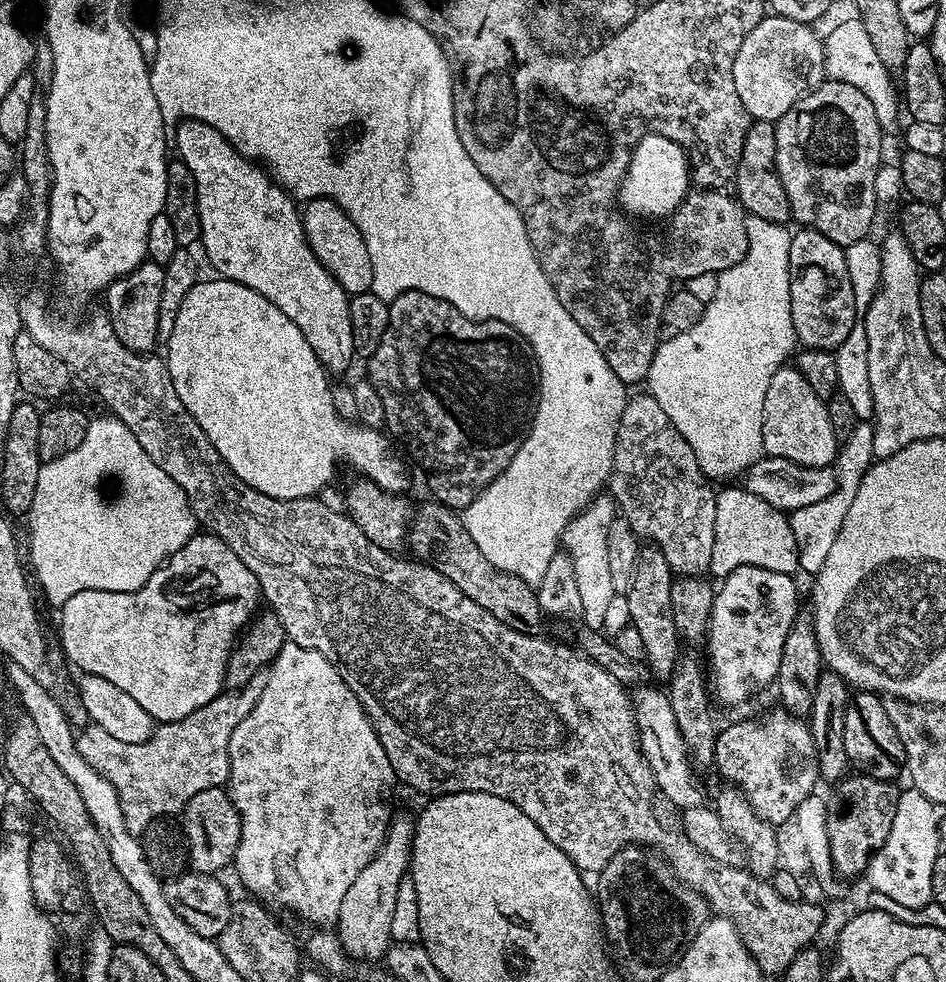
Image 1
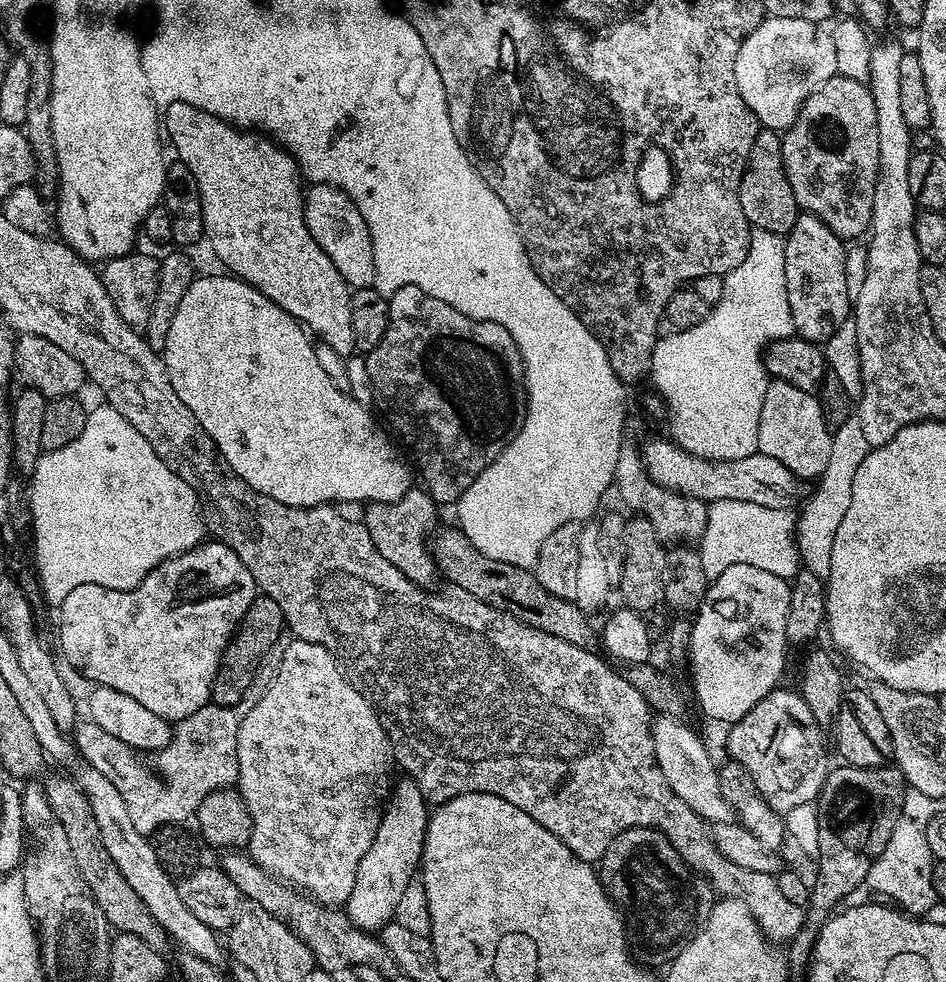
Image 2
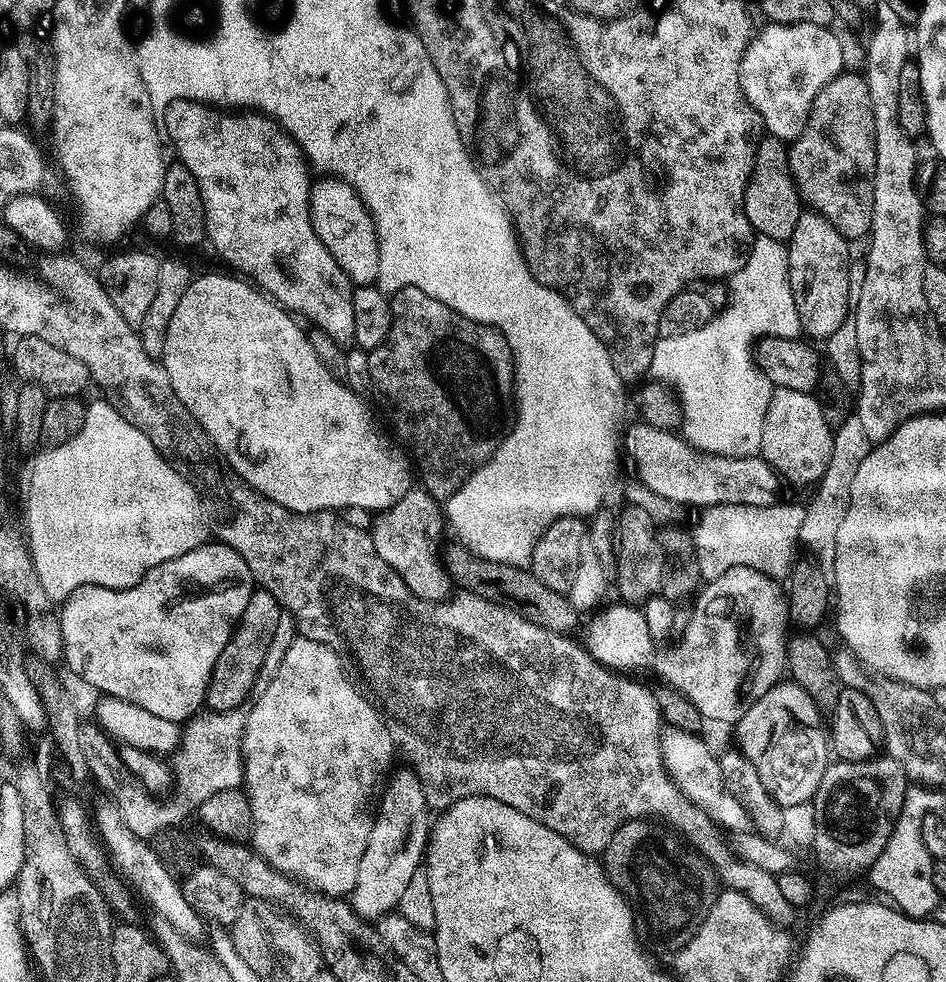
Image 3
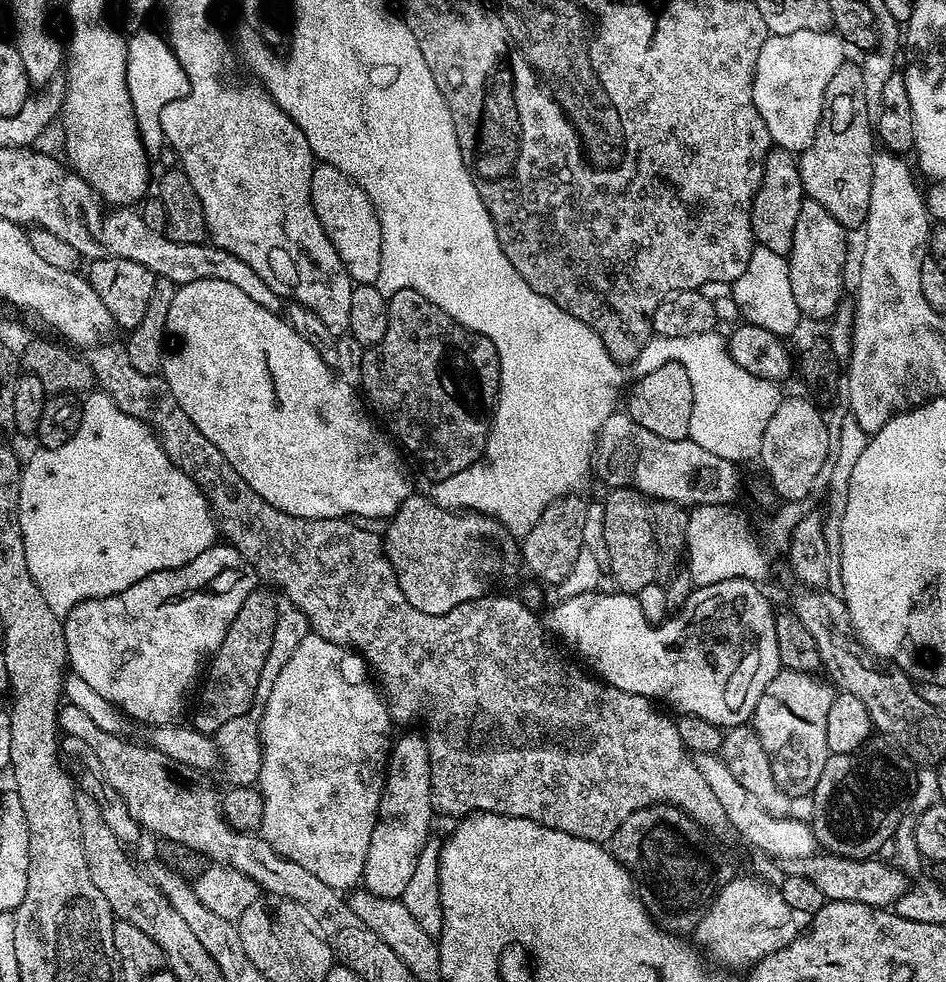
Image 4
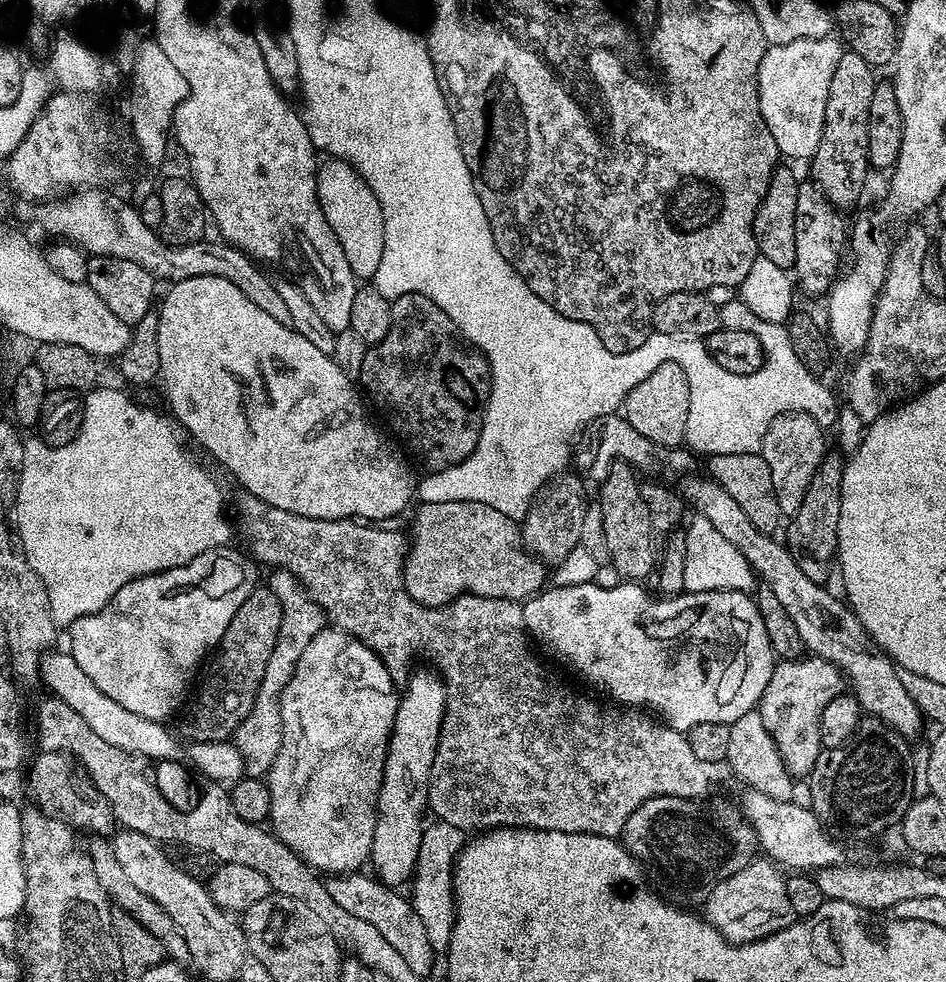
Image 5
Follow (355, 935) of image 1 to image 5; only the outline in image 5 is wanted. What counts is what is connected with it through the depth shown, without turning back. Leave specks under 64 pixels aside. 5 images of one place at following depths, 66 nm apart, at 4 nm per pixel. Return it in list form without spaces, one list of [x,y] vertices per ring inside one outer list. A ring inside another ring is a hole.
[[[431,667],[418,668],[409,675],[402,688],[376,803],[370,868],[377,880],[389,886],[407,885],[416,870],[418,846],[422,846],[426,827],[424,812],[426,816],[429,811],[428,783],[440,741],[444,707],[448,705],[448,689],[440,673]]]

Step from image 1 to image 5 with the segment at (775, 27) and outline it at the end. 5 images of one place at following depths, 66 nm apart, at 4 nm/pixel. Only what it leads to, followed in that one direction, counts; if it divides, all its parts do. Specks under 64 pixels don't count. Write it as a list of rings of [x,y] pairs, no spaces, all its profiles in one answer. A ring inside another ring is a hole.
[[[827,36],[774,44],[764,52],[758,66],[760,109],[770,134],[774,134],[774,142],[778,142],[781,157],[808,162],[818,150],[830,78],[834,78],[834,66],[838,66],[841,51],[841,41]]]

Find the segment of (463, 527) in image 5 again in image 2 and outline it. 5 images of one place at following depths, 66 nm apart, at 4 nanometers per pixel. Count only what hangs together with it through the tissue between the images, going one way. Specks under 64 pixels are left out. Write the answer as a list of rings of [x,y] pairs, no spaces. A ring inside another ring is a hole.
[[[414,486],[405,494],[403,500],[397,504],[368,504],[365,507],[362,523],[365,530],[370,534],[370,542],[390,562],[390,566],[398,566],[410,582],[418,586],[432,586],[438,580],[436,564],[432,560],[430,551],[430,537],[437,527],[436,511],[438,505],[423,487]]]

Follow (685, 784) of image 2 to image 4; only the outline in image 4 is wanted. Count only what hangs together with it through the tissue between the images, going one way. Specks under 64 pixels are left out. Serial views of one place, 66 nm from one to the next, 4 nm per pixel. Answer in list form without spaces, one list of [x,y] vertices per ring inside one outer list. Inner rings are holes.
[[[719,755],[701,756],[698,763],[700,765],[700,773],[702,778],[706,778],[706,782],[710,785],[710,790],[714,790],[718,802],[722,802],[722,810],[726,810],[726,819],[733,829],[740,831],[740,836],[744,840],[749,840],[754,847],[760,852],[765,852],[768,856],[778,856],[779,861],[793,860],[794,858],[806,858],[807,856],[817,855],[818,845],[815,836],[812,833],[811,823],[788,816],[775,816],[766,810],[762,810],[762,806],[758,806],[758,802],[754,802],[754,794],[750,794],[750,790],[746,790],[746,786],[742,786],[742,782],[738,782],[738,778],[734,778],[734,774],[730,774],[730,770],[724,765],[723,759]]]

